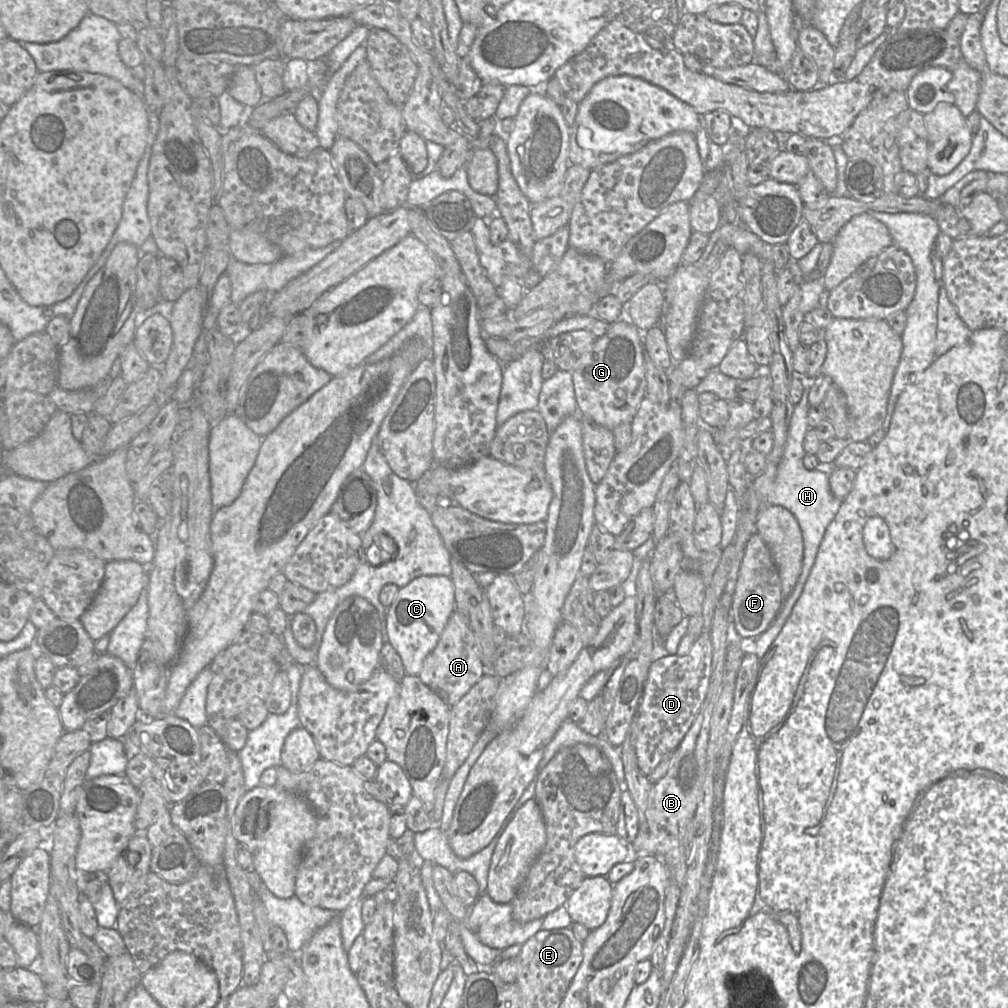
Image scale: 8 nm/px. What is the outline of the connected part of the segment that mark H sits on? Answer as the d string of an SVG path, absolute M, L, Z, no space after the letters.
M795 370L792 372L792 377L801 381L804 388L803 395L800 402L795 405L792 418L790 420L783 458L777 468L774 490L769 494L767 501L769 505L778 505L788 509L797 519L802 532L804 557L802 562L802 571L793 591L784 600L782 607L772 624L755 640L755 654L759 658L761 658L766 653L767 649L775 640L783 628L787 618L789 617L793 606L800 597L812 566L815 562L818 548L823 539L826 528L836 516L842 502L832 494L829 486L828 474L819 470L807 470L804 467L803 458L806 453L803 447L803 441L806 432L809 430L807 421L807 415L810 406L808 402L808 394L816 378L809 377L806 374L797 372Z

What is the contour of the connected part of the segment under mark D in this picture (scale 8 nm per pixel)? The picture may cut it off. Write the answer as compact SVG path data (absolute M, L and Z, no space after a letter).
M702 632L687 654L670 654L652 661L638 710L631 723L631 743L638 766L645 776L654 771L665 755L674 752L694 722L708 691L711 663L709 632Z

